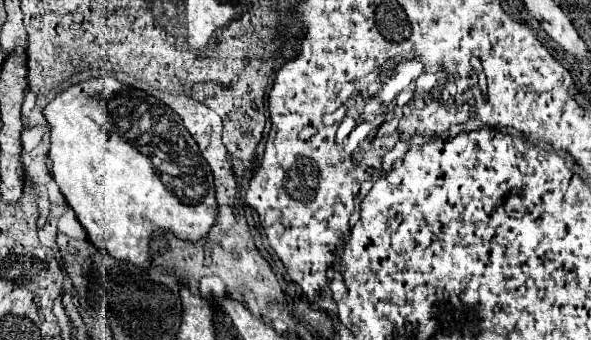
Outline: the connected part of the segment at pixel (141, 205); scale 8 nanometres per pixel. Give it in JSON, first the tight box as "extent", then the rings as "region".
{"extent":[44,77,218,269],"region":[[[98,77],[58,93],[44,113],[52,127],[52,177],[98,249],[108,251],[118,261],[148,269],[152,259],[150,241],[154,233],[164,231],[178,239],[196,243],[214,227],[218,203],[210,167],[192,135],[188,135],[180,115],[162,101],[112,77]]]}

